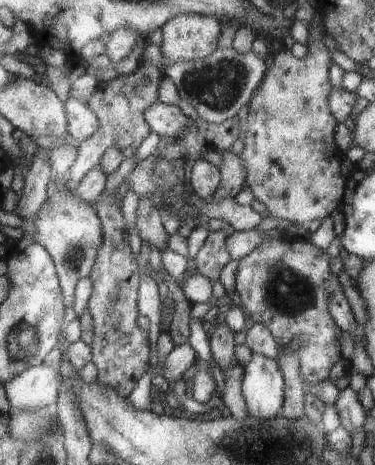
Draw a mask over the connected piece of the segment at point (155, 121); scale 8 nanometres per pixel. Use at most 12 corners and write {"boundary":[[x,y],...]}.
{"boundary":[[155,101],[144,112],[151,133],[181,137],[197,122]]}

